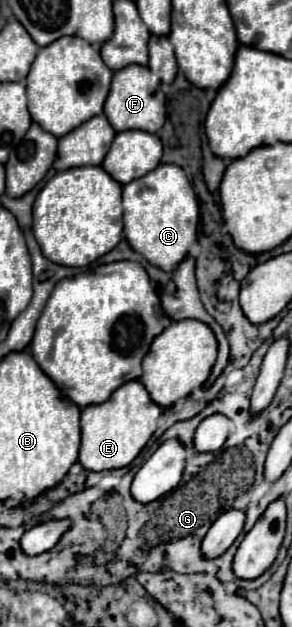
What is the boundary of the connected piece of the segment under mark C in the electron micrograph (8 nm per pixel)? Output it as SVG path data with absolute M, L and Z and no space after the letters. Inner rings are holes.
M160 163L156 169L130 181L122 189L126 241L152 265L172 271L196 241L198 227L198 201L182 167L174 163Z

